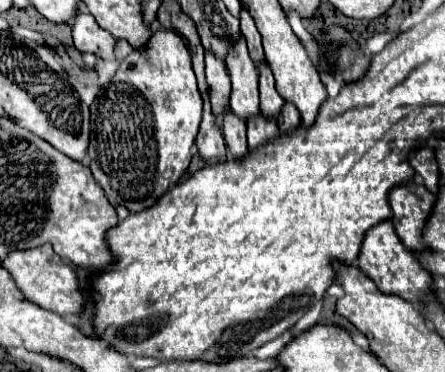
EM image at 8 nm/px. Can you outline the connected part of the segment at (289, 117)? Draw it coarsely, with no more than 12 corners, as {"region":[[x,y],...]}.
{"region":[[285,103],[277,117],[279,133],[299,127],[299,111]]}

